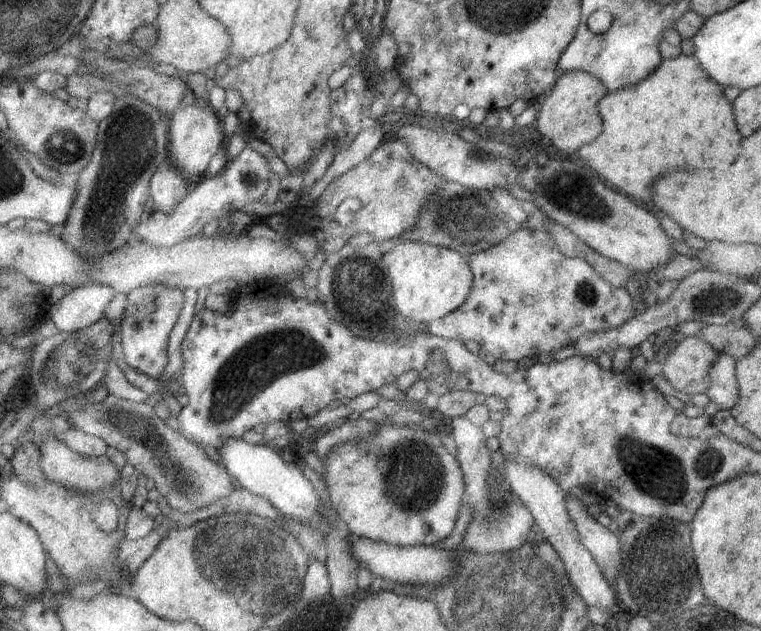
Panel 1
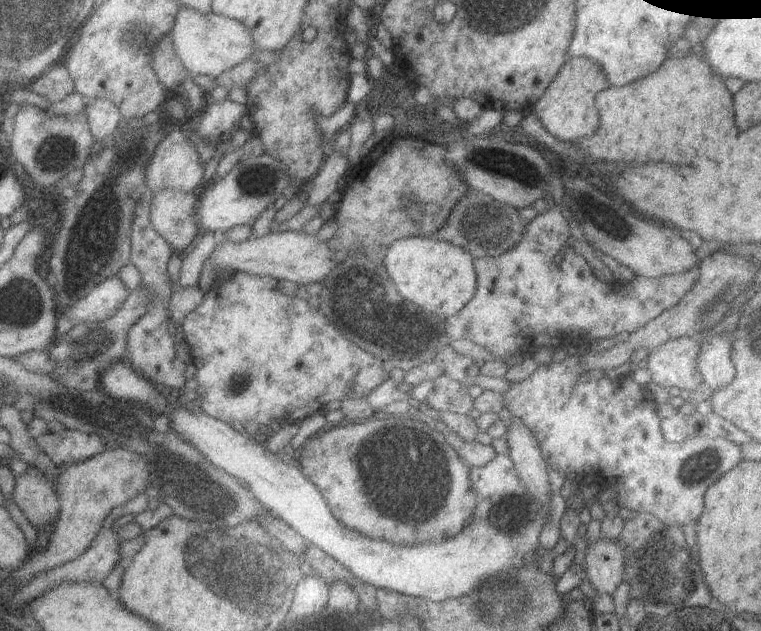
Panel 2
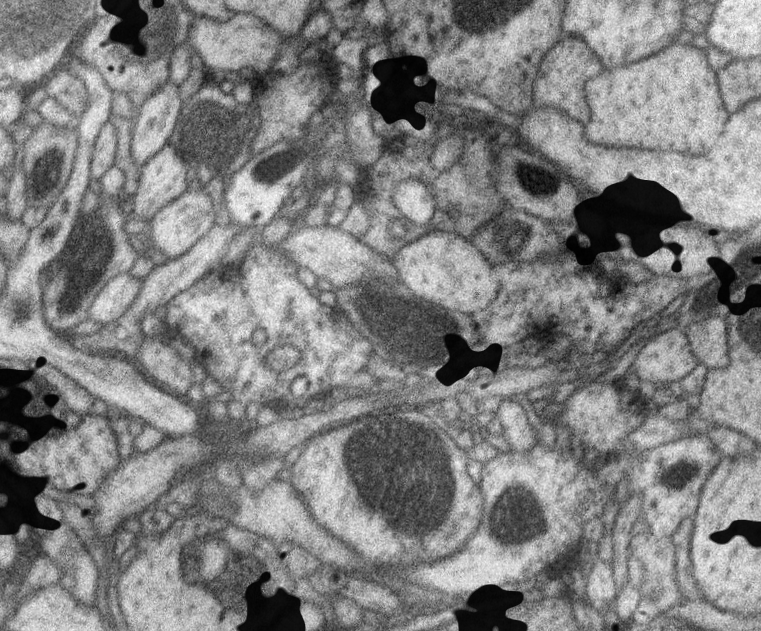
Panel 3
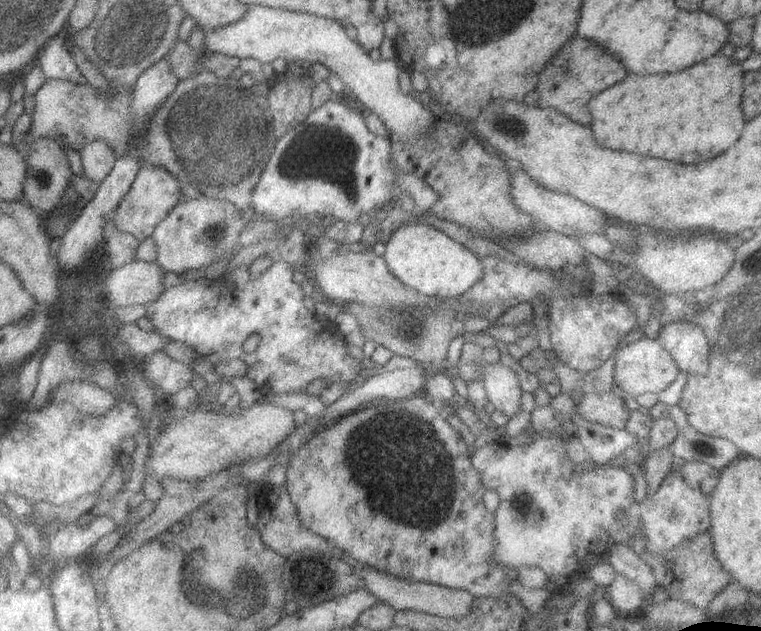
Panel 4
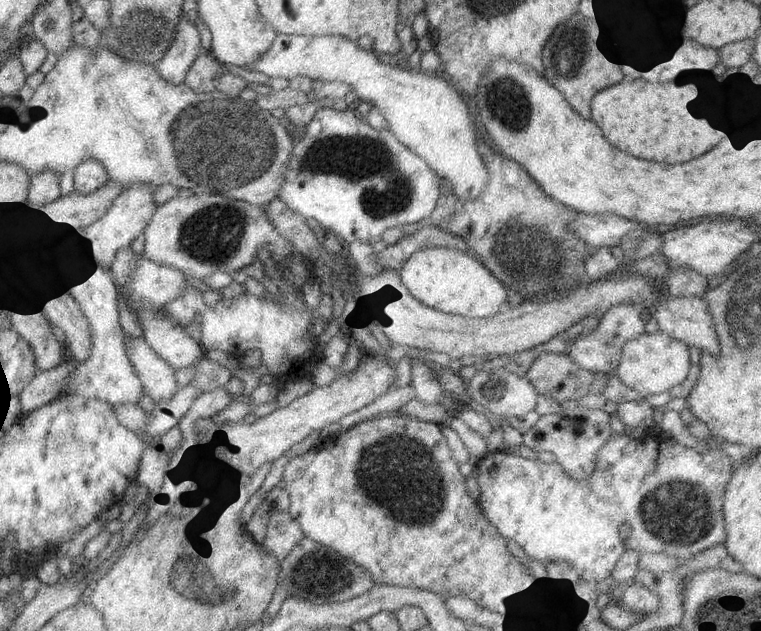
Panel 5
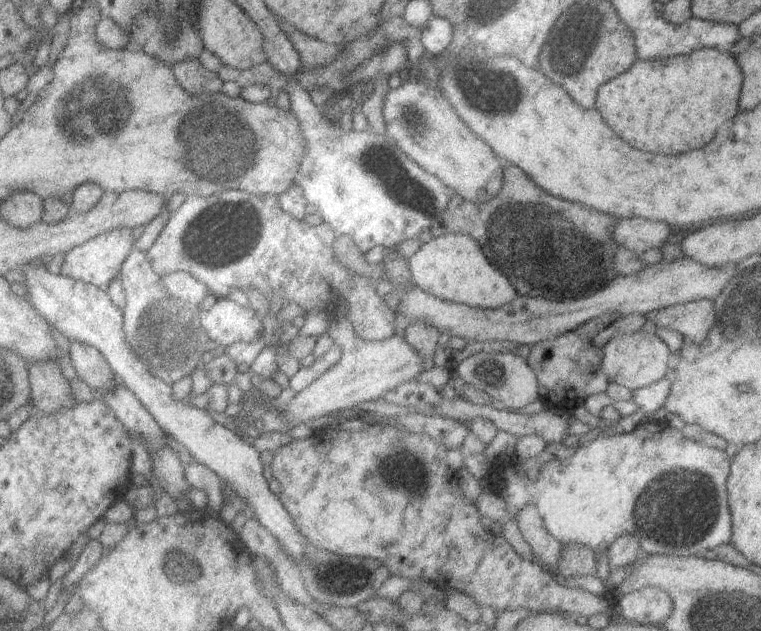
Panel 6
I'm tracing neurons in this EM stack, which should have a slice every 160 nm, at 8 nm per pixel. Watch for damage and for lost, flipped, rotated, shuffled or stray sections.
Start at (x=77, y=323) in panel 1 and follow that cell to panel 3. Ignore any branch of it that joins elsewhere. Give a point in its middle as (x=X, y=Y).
(x=113, y=300)

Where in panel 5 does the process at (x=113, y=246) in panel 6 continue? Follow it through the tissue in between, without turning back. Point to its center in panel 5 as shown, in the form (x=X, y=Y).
(x=130, y=213)

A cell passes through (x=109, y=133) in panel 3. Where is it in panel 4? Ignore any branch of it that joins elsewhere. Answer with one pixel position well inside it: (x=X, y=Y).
(x=97, y=159)

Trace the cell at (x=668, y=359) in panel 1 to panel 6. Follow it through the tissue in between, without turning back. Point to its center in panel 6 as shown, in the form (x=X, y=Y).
(x=634, y=360)

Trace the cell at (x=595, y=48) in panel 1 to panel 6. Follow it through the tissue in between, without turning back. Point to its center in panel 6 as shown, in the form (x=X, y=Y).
(x=655, y=38)

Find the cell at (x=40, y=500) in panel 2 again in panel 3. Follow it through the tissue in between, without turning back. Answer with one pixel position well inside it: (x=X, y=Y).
(x=79, y=576)

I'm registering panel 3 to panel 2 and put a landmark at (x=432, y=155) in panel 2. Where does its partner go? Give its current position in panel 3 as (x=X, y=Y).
(x=435, y=154)

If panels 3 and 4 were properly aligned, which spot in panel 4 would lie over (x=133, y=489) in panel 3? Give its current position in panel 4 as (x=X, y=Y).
(x=124, y=490)

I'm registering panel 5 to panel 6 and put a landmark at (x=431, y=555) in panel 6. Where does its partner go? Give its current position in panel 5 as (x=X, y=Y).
(x=429, y=559)

